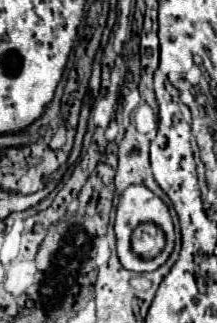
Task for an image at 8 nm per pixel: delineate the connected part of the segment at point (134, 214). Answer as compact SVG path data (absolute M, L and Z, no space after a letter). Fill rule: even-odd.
M129 186L121 198L119 198L119 206L117 206L117 216L115 216L115 236L117 236L117 254L119 254L119 260L121 264L131 270L131 272L151 272L151 270L157 270L171 254L173 250L173 240L175 240L175 234L173 234L173 222L171 222L171 214L169 214L169 208L165 206L165 202L155 196L147 186ZM141 224L155 224L159 226L163 232L165 232L165 248L159 252L159 256L151 258L151 260L145 260L145 258L139 258L133 250L131 250L131 234L135 230L135 226L141 226Z

